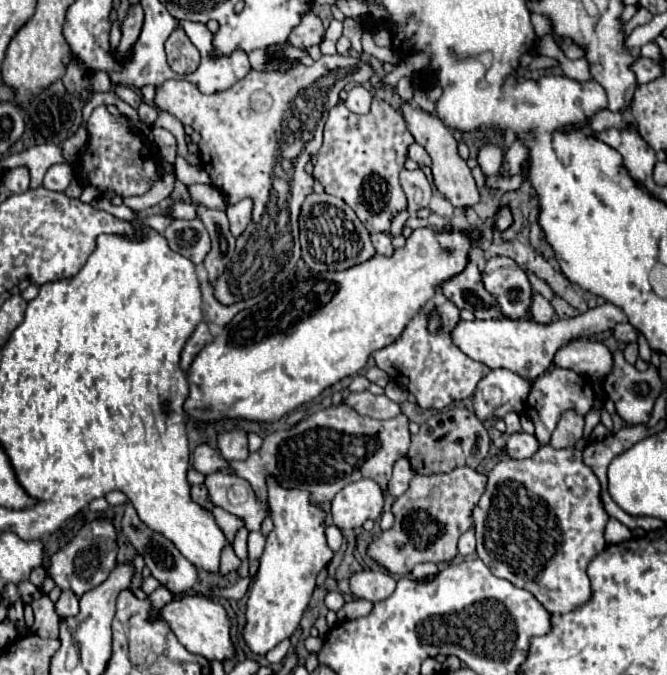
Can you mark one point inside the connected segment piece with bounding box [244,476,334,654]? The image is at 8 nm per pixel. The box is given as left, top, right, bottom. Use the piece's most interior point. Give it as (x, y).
(296, 551)

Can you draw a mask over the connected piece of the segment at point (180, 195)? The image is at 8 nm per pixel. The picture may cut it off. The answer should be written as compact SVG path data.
M176 178L176 186L174 186L174 190L172 190L170 196L172 196L174 200L180 200L180 202L192 202L190 192L188 192L188 186L182 184L178 178Z

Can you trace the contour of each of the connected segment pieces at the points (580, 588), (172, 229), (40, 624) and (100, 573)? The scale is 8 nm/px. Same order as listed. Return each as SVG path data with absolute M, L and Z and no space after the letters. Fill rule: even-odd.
M550 444L524 460L506 458L488 474L488 486L474 508L474 528L478 540L478 558L492 570L496 578L508 580L528 590L550 614L570 612L590 598L590 580L586 576L588 562L606 546L604 528L610 516L602 508L600 484L594 472L582 462L576 448L556 450Z
M172 220L168 228L162 232L168 246L182 254L184 258L192 260L194 264L202 264L208 250L210 250L210 238L204 228L204 224L194 220Z
M44 594L32 602L32 608L34 608L36 622L31 627L31 631L42 638L58 638L60 616L56 612L54 602Z
M100 516L92 522L84 522L76 530L74 538L56 554L50 556L48 574L60 590L70 588L80 598L84 592L100 586L108 578L110 570L116 566L116 556L118 556L118 534L112 524L112 516Z

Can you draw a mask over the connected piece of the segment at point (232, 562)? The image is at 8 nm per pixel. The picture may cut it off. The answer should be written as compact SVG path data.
M226 548L226 552L222 552L222 560L220 560L220 574L234 572L238 566L240 566L240 558L236 556L232 548Z

